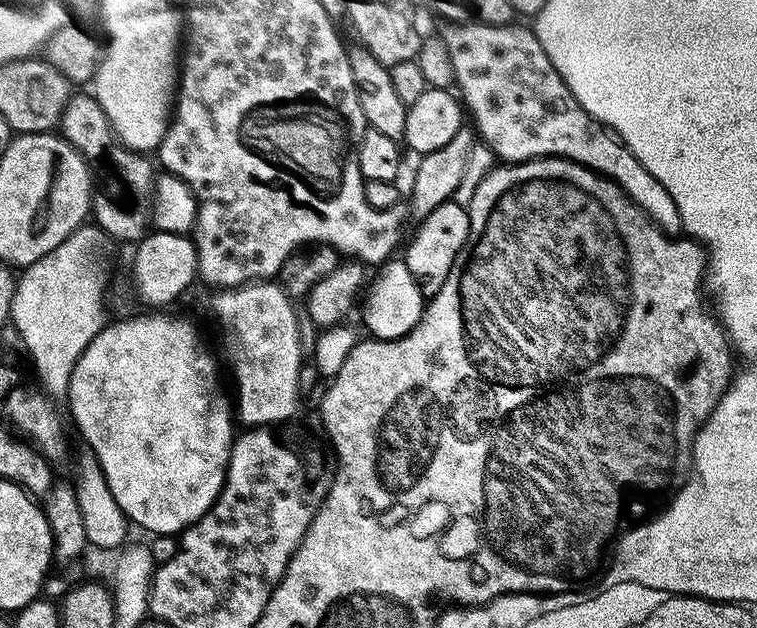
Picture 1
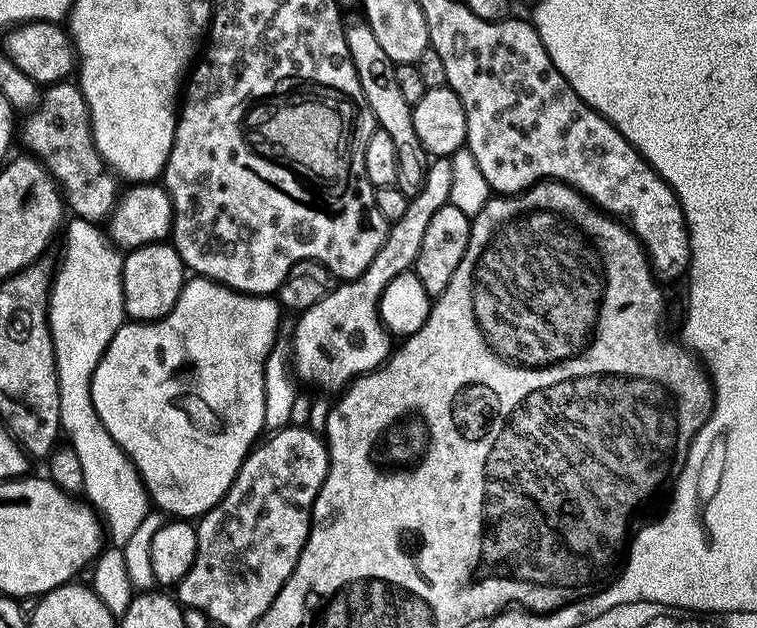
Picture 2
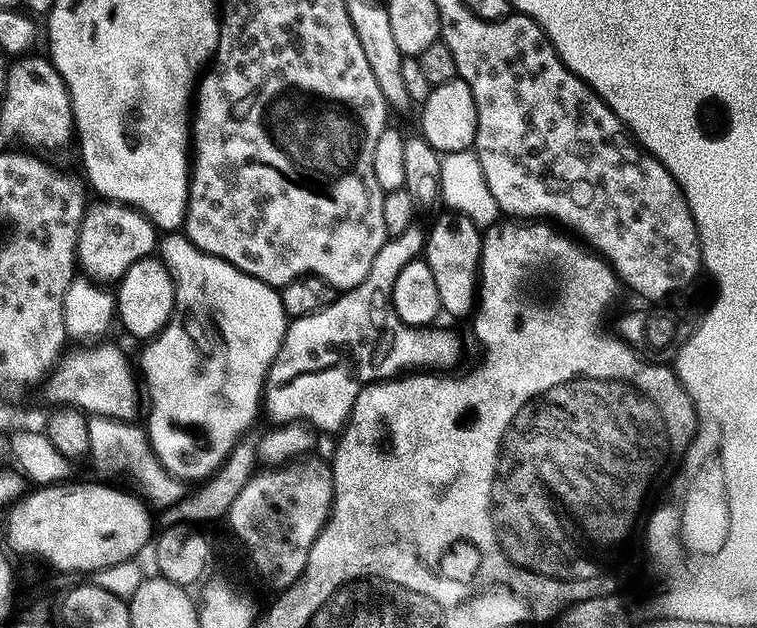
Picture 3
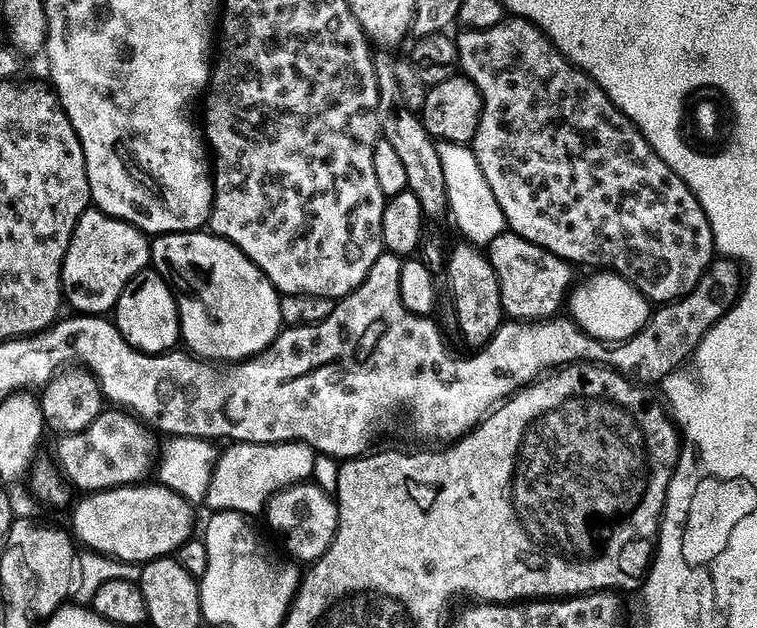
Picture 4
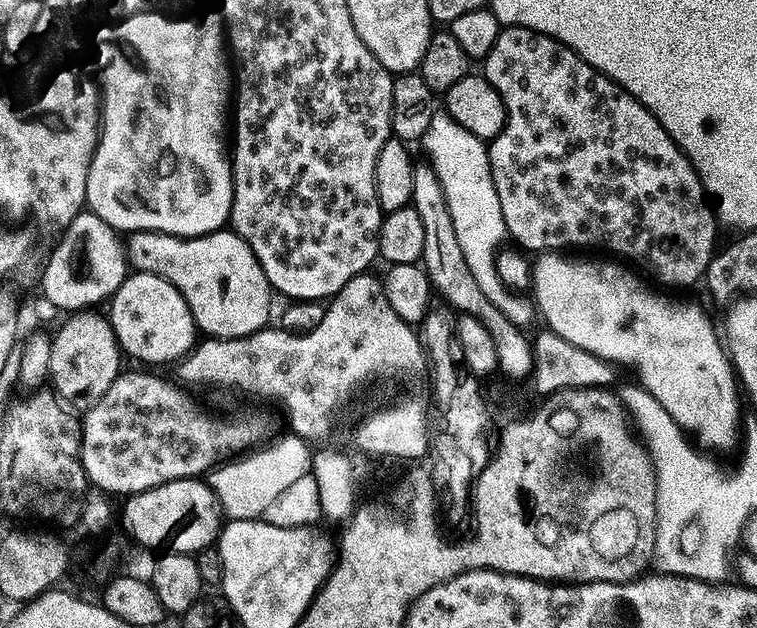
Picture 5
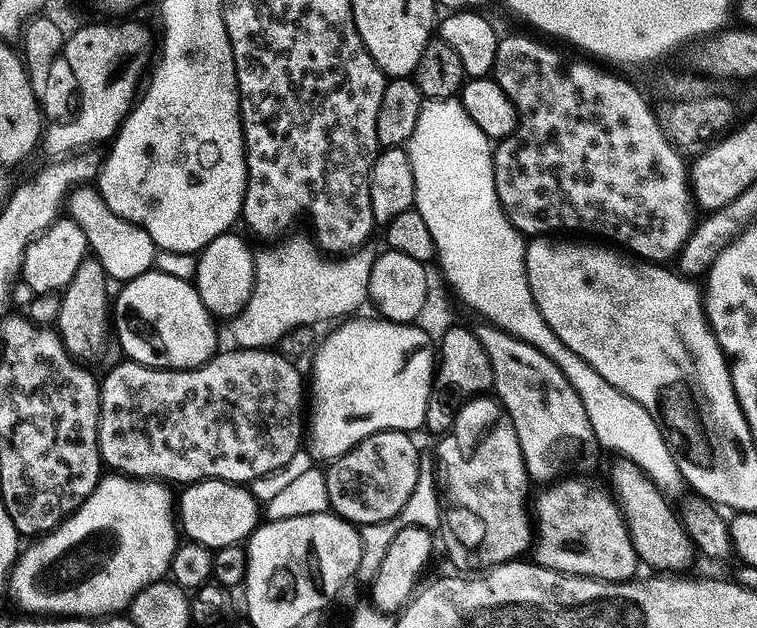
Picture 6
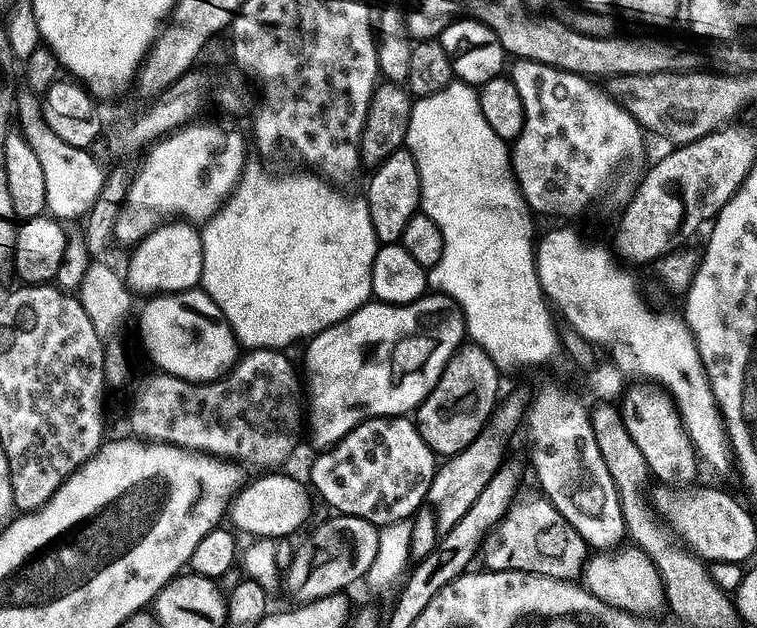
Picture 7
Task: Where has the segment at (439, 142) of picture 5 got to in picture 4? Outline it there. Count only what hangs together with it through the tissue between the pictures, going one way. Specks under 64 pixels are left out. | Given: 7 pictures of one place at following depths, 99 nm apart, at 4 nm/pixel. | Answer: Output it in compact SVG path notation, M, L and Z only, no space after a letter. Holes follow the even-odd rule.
M440 144L442 170L446 170L446 190L448 191L448 207L451 219L456 219L465 241L477 246L490 246L494 238L503 236L506 231L502 206L498 206L498 198L494 198L494 190L490 190L490 182L486 182L486 174L482 174L482 166L478 166L475 151L467 144Z

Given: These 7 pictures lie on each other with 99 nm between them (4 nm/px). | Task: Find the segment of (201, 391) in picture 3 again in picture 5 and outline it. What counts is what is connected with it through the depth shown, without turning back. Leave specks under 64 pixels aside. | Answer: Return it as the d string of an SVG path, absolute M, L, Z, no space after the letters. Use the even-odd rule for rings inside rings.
M231 230L200 236L196 240L183 240L180 236L167 236L161 232L133 232L127 237L126 251L129 265L136 272L154 274L170 282L180 291L182 298L194 314L197 329L214 340L237 340L262 332L269 327L272 316L272 283L266 278L254 250L246 246L242 237Z

